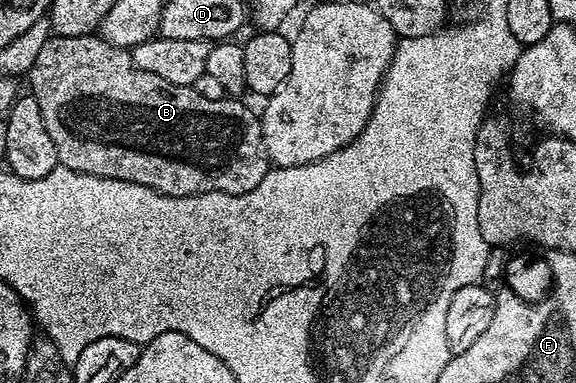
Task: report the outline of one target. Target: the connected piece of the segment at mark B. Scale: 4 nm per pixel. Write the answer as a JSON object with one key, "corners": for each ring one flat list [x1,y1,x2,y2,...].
{"corners":[[100,34,79,37,53,35,45,42,43,49,39,49,39,57,35,57,35,65,31,65,27,82,29,82,28,90,35,97,35,101,39,101,39,113,43,113,43,125,47,125,47,133,51,133,51,141,55,141,58,164,72,171,78,171,84,175,98,175,100,179,131,181,144,187,152,187,154,191,164,195,202,195,204,191,222,191,228,195,242,195,255,189,255,185,259,185,259,181,263,181,263,177,271,170,269,154,265,152,260,118,255,117,255,111,253,115,252,109,247,104,241,103,245,101,237,97,211,101,207,97,199,97,194,87,171,85,163,81,163,77,155,77,155,73,147,73,139,69,135,65,132,54,126,48,109,43,102,39]]}

